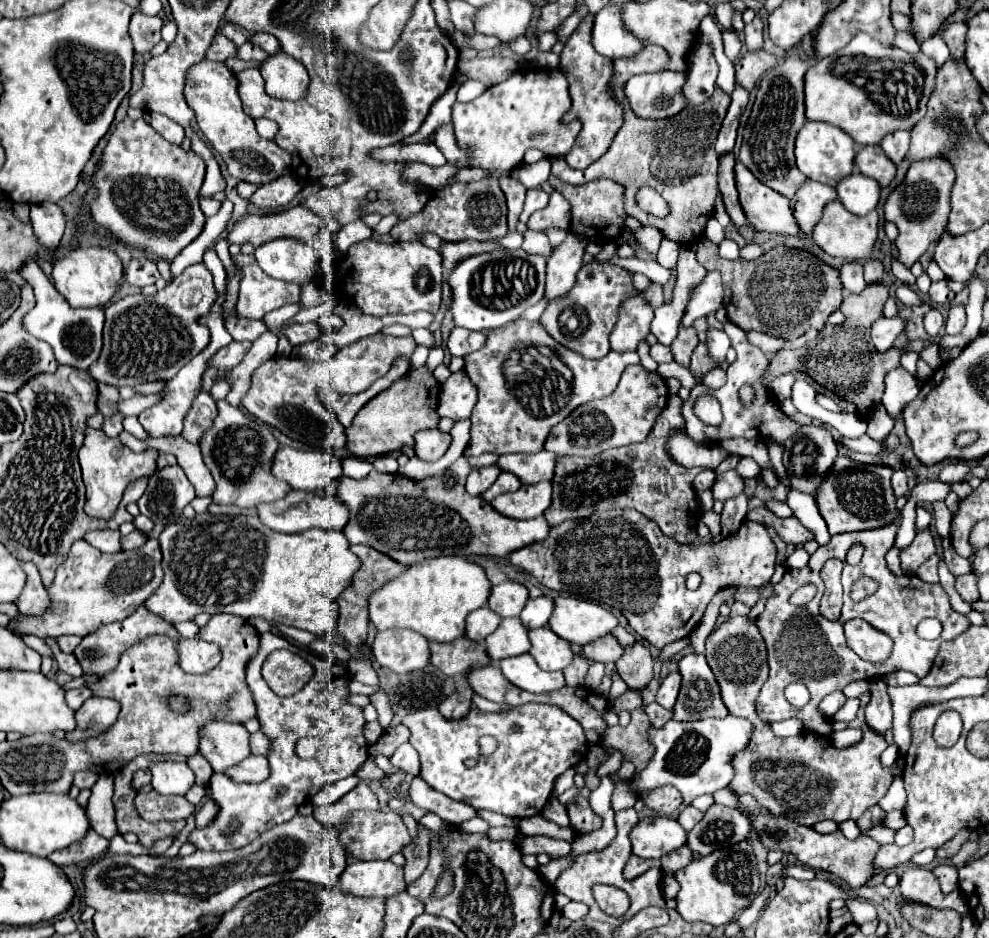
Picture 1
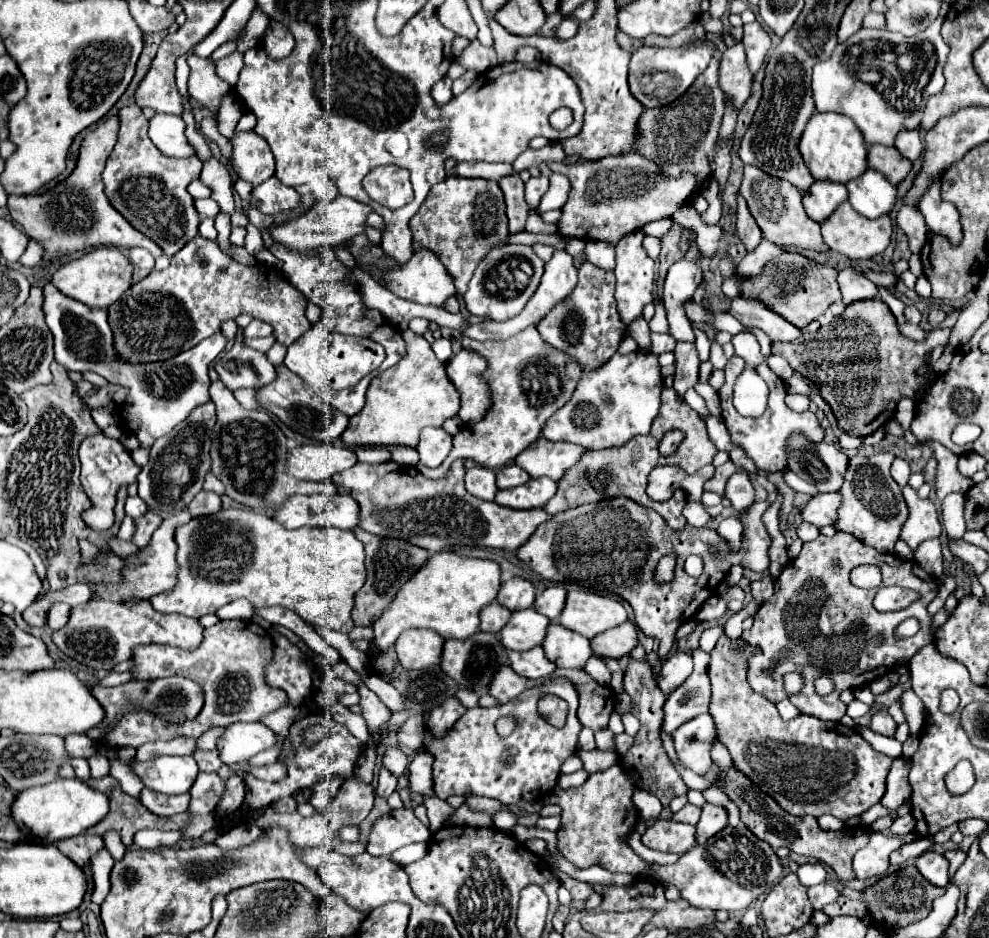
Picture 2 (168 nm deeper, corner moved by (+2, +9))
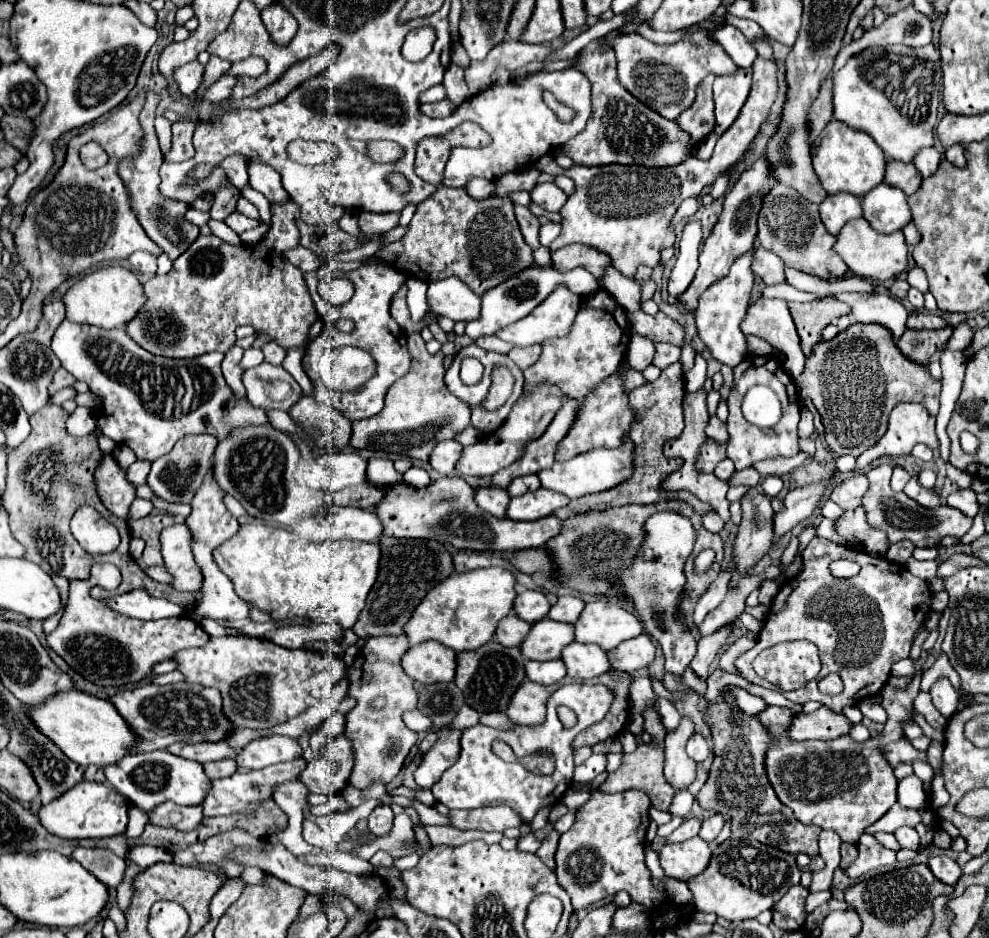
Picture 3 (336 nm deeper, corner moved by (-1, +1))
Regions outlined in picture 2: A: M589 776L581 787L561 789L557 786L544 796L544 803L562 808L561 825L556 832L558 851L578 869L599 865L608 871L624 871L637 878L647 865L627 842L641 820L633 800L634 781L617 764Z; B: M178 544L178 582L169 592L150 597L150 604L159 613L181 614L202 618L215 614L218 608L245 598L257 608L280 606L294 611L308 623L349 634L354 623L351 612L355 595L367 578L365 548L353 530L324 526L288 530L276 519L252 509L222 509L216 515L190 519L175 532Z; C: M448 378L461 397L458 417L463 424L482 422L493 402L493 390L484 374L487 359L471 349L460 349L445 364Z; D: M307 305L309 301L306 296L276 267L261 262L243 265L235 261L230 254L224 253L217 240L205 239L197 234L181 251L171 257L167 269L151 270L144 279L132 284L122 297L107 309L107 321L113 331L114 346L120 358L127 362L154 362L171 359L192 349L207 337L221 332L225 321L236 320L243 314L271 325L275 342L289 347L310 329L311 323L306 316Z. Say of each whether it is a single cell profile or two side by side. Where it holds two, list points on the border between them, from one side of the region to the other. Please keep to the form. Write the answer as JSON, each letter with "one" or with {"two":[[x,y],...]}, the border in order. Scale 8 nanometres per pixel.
{"A":"one","B":"one","C":"one","D":"one"}

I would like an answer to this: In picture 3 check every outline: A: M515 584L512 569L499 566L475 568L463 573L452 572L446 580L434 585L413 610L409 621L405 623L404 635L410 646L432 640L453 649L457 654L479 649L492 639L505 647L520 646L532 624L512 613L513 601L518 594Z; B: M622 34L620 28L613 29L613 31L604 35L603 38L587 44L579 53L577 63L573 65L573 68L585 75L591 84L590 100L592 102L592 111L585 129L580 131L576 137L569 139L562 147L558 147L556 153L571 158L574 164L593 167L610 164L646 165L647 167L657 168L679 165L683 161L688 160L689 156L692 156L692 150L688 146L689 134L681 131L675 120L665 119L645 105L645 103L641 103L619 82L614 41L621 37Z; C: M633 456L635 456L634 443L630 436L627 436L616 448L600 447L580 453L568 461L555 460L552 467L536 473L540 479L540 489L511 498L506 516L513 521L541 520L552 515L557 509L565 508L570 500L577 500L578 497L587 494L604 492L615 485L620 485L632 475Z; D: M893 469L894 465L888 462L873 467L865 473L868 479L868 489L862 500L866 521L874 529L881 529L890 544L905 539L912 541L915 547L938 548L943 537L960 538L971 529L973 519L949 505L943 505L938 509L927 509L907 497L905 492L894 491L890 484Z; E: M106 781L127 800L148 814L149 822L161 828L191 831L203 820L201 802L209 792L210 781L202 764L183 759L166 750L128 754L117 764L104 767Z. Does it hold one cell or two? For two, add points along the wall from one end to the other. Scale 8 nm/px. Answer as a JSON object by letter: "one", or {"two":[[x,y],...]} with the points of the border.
{"A":{"two":[[511,612],[496,625],[493,638]]},"B":"one","C":{"two":[[541,487],[557,490],[570,499]]},"D":"one","E":{"two":[[199,806],[197,804],[179,805],[175,802],[164,801],[157,804],[147,813]]}}

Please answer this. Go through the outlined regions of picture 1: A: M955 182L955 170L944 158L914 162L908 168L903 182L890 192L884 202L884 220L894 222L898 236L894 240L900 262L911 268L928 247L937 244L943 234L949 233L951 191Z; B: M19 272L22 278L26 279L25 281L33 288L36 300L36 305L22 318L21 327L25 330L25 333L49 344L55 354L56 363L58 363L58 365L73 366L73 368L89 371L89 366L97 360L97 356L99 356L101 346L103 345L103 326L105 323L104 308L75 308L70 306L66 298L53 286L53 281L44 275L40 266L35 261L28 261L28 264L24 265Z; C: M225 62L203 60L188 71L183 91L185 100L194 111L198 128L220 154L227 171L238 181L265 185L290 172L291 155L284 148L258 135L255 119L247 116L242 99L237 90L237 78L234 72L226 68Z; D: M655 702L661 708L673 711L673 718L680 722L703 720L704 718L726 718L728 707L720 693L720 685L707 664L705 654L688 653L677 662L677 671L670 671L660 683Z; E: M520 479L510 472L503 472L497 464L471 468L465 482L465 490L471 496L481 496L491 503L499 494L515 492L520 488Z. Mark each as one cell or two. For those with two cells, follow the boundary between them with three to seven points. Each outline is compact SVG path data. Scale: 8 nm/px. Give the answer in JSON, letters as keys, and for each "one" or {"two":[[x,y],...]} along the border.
{"A":"one","B":"one","C":"one","D":{"two":[[677,671],[680,674],[680,687],[672,708],[673,710]]},"E":{"two":[[501,471],[492,483],[481,495]]}}

